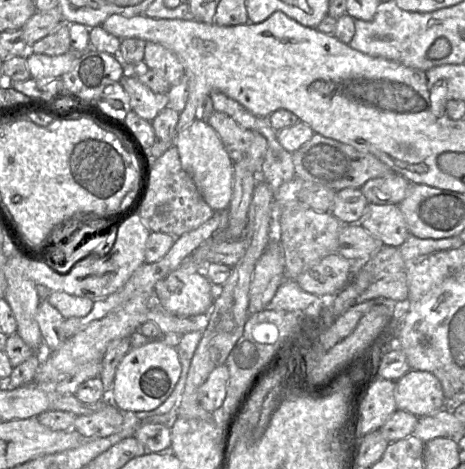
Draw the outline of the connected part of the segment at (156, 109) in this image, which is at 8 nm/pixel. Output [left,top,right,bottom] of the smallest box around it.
[119,76,168,121]

